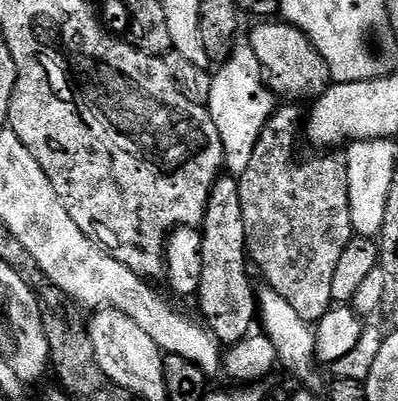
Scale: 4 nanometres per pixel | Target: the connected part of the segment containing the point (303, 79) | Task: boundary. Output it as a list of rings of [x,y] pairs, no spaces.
[[[267,20],[256,26],[259,27],[249,35],[249,41],[272,94],[283,100],[314,100],[327,91],[327,62],[296,26],[289,26],[282,20]]]

